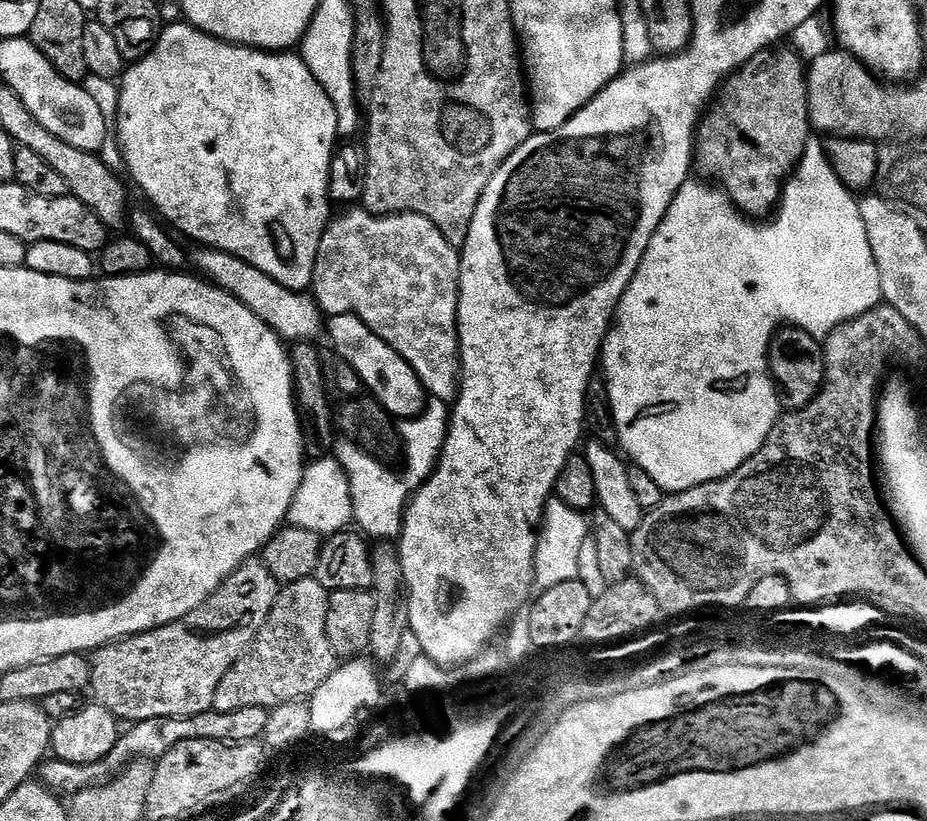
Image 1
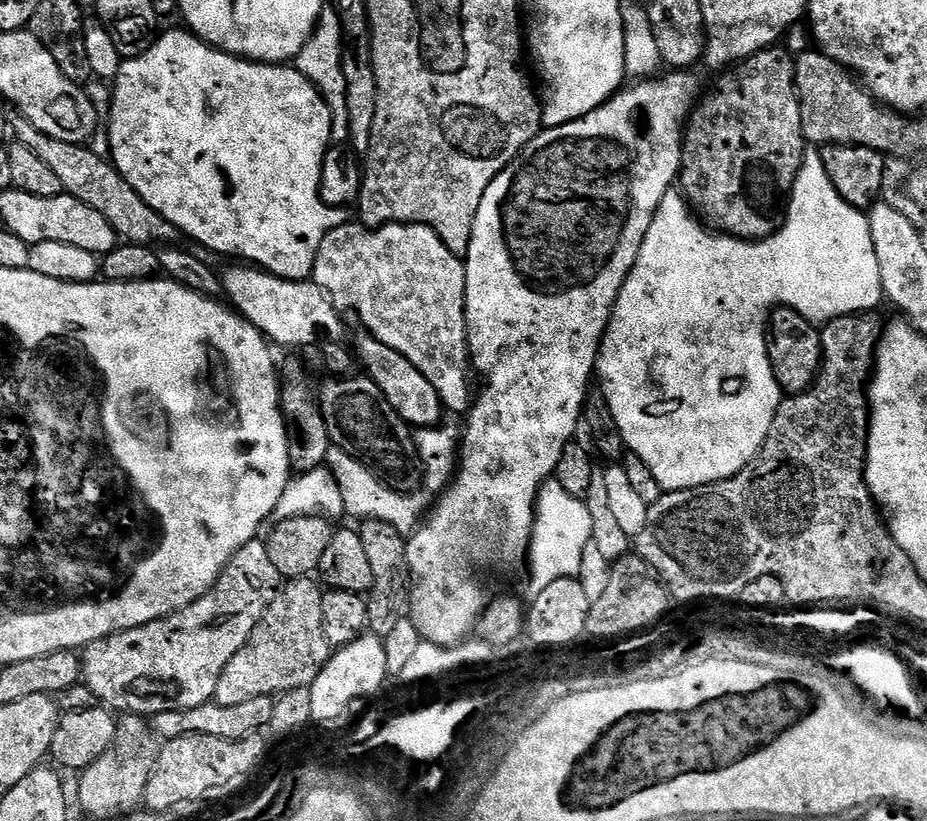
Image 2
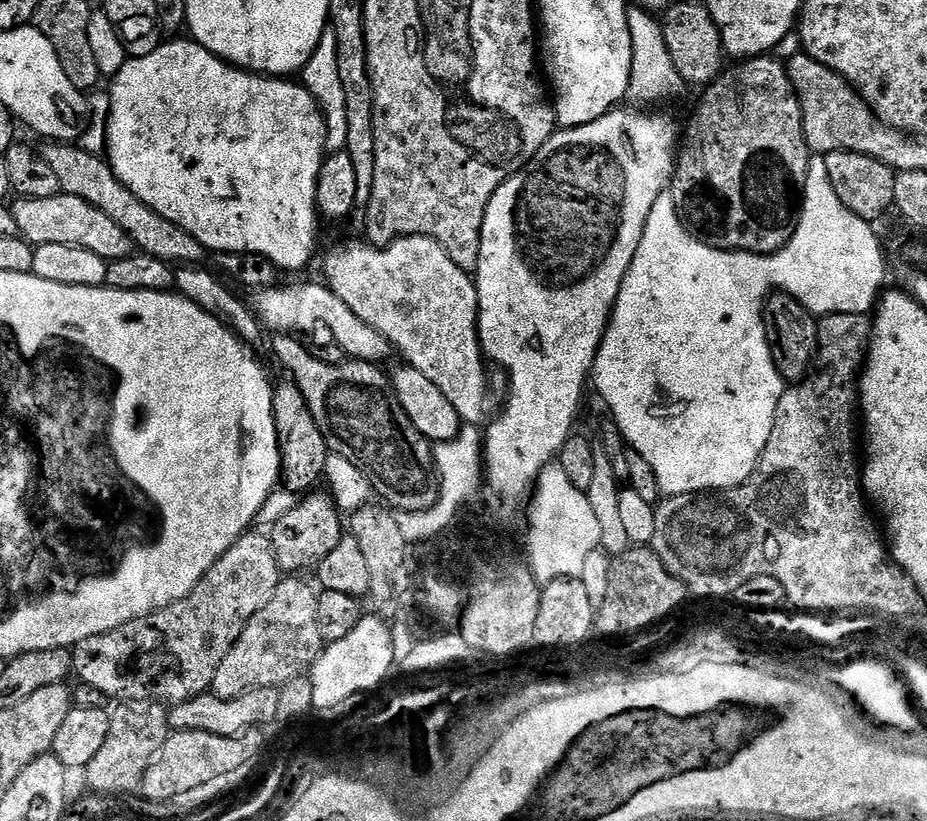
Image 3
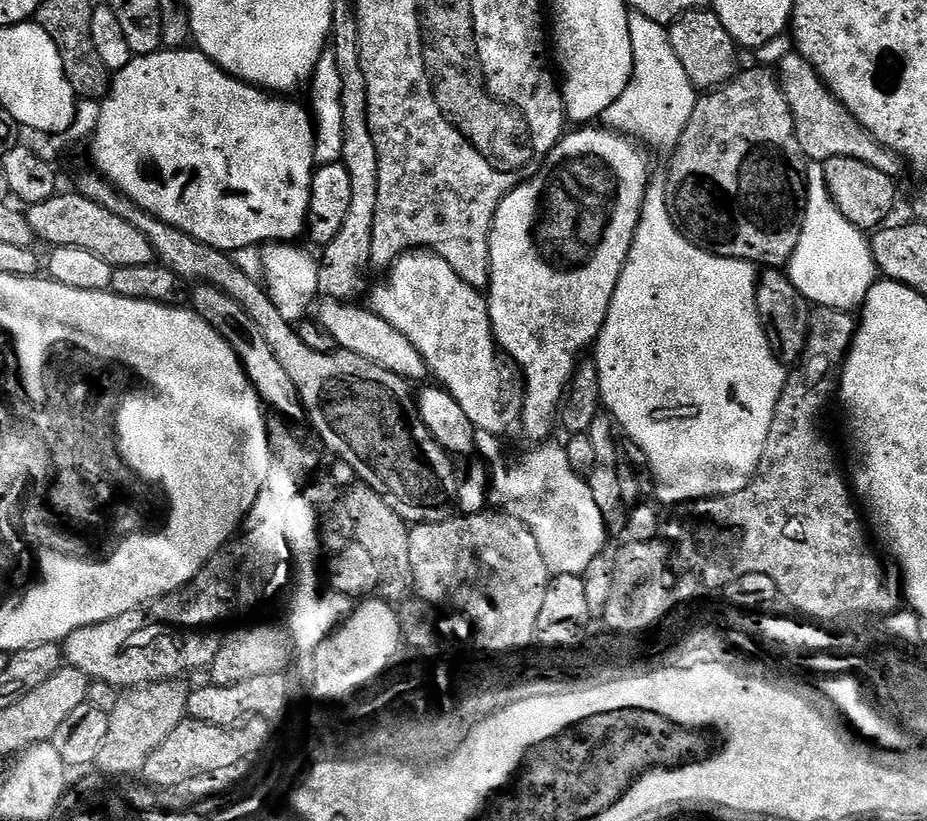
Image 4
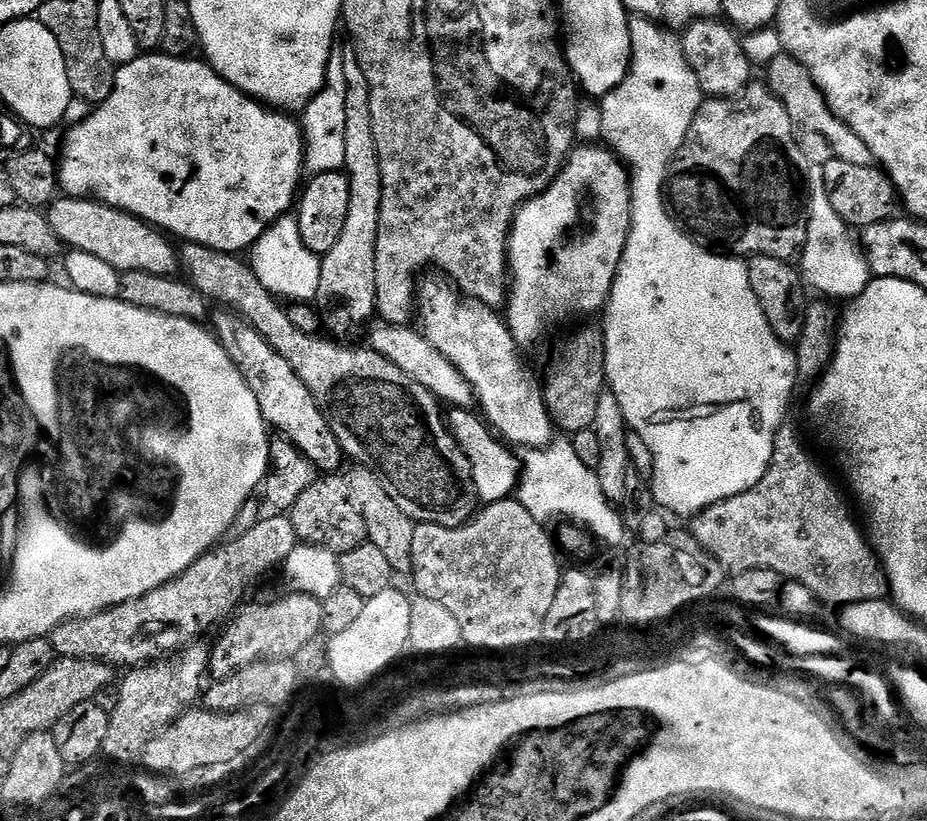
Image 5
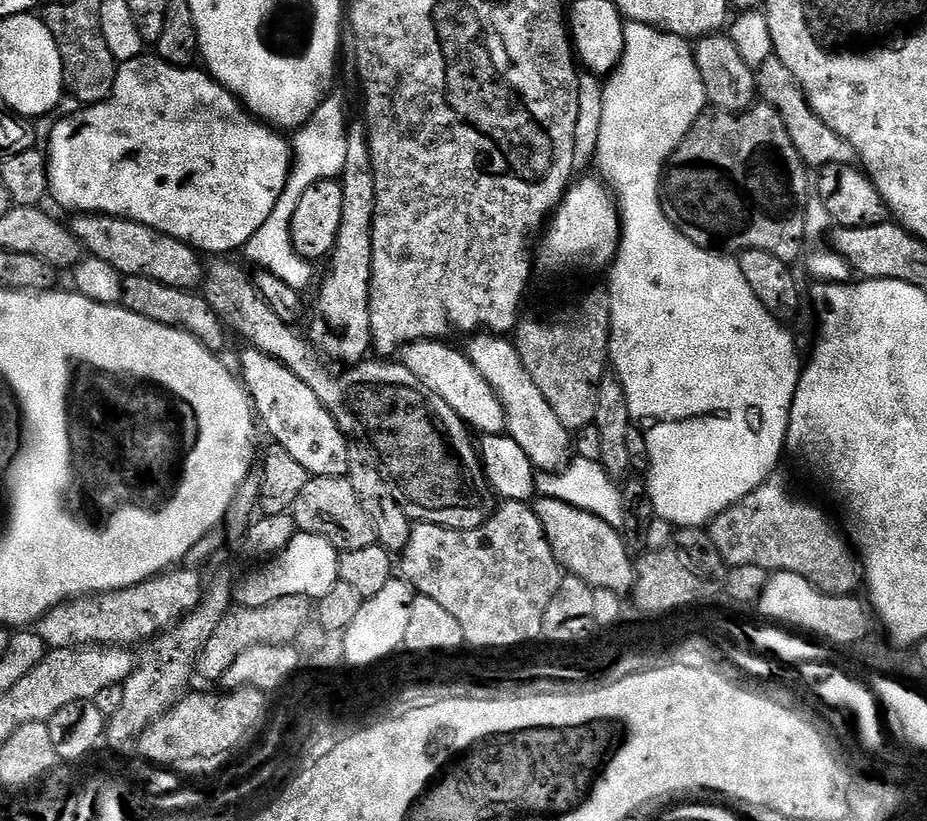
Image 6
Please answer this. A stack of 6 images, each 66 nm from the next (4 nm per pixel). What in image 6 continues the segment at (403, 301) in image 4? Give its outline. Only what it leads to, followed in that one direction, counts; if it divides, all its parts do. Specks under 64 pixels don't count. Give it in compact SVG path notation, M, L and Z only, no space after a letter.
M491 334L469 340L472 341L466 347L466 355L502 402L507 435L512 436L514 442L522 446L522 450L526 450L526 458L530 458L533 468L541 472L563 468L574 452L573 433L562 426L562 422L558 422L554 410L550 410L550 402L542 398L542 390L538 390L530 374L526 374L526 366L522 366L522 358L515 343L511 339Z

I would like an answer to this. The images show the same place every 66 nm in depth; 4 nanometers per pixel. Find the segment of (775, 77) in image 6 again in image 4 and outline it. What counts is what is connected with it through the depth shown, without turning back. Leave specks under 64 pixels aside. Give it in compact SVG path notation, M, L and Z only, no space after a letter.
M795 50L788 52L786 58L782 58L782 62L778 66L778 79L780 81L780 90L784 93L784 97L790 106L792 117L796 123L798 142L802 146L805 157L807 157L809 161L823 162L830 158L858 158L862 162L866 162L866 166L874 166L878 170L882 170L882 174L893 178L899 177L900 164L902 168L901 157L891 152L886 146L882 146L878 143L878 141L856 121L854 114L829 90L828 85L824 83L824 79L816 72L815 66L812 65L805 56L800 55L800 53Z

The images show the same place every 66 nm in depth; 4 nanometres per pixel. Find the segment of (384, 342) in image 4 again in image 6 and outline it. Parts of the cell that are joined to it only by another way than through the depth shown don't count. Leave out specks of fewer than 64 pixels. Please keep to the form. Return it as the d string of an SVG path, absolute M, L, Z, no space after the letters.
M419 340L408 344L402 350L402 362L418 378L418 382L430 386L442 402L446 402L461 418L469 429L484 436L499 436L505 431L504 407L496 396L495 390L484 381L482 374L473 366L463 351L460 352L440 340Z

